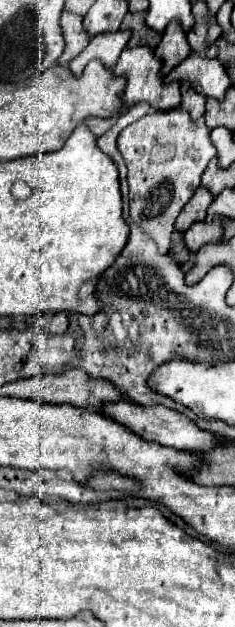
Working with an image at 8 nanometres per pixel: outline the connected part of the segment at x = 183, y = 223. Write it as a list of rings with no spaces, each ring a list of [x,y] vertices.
[[[200,186],[200,188],[194,192],[190,204],[186,204],[186,208],[182,208],[182,212],[180,212],[174,228],[176,228],[178,232],[186,232],[194,222],[204,220],[204,218],[206,218],[206,210],[208,210],[208,206],[212,204],[212,200],[214,200],[214,196],[212,196],[206,188]]]

